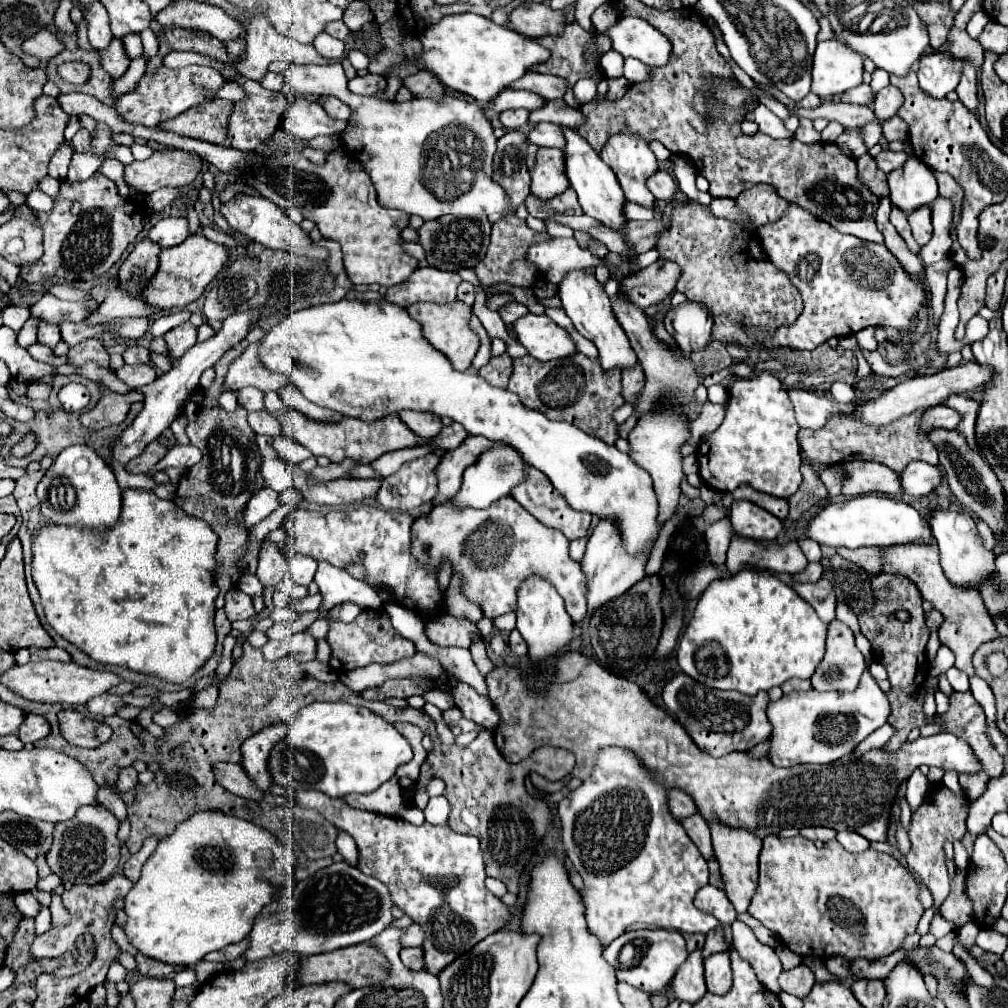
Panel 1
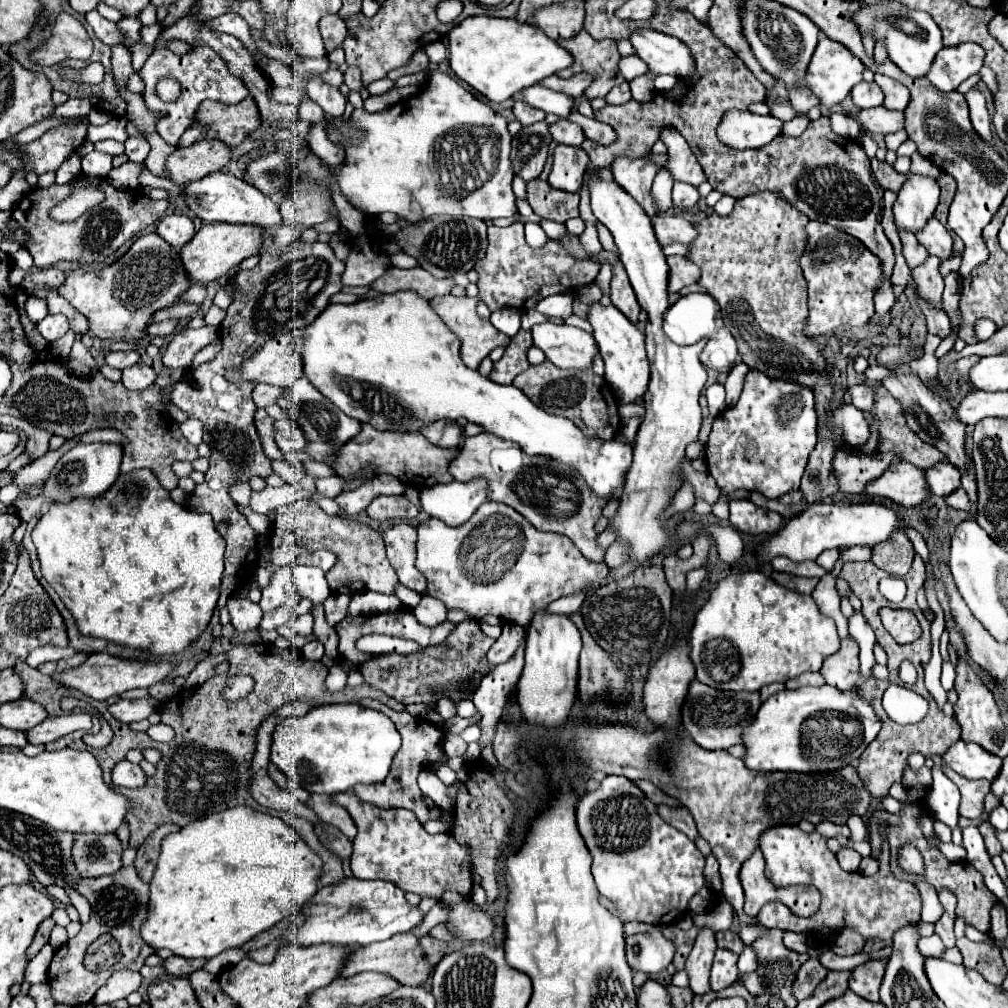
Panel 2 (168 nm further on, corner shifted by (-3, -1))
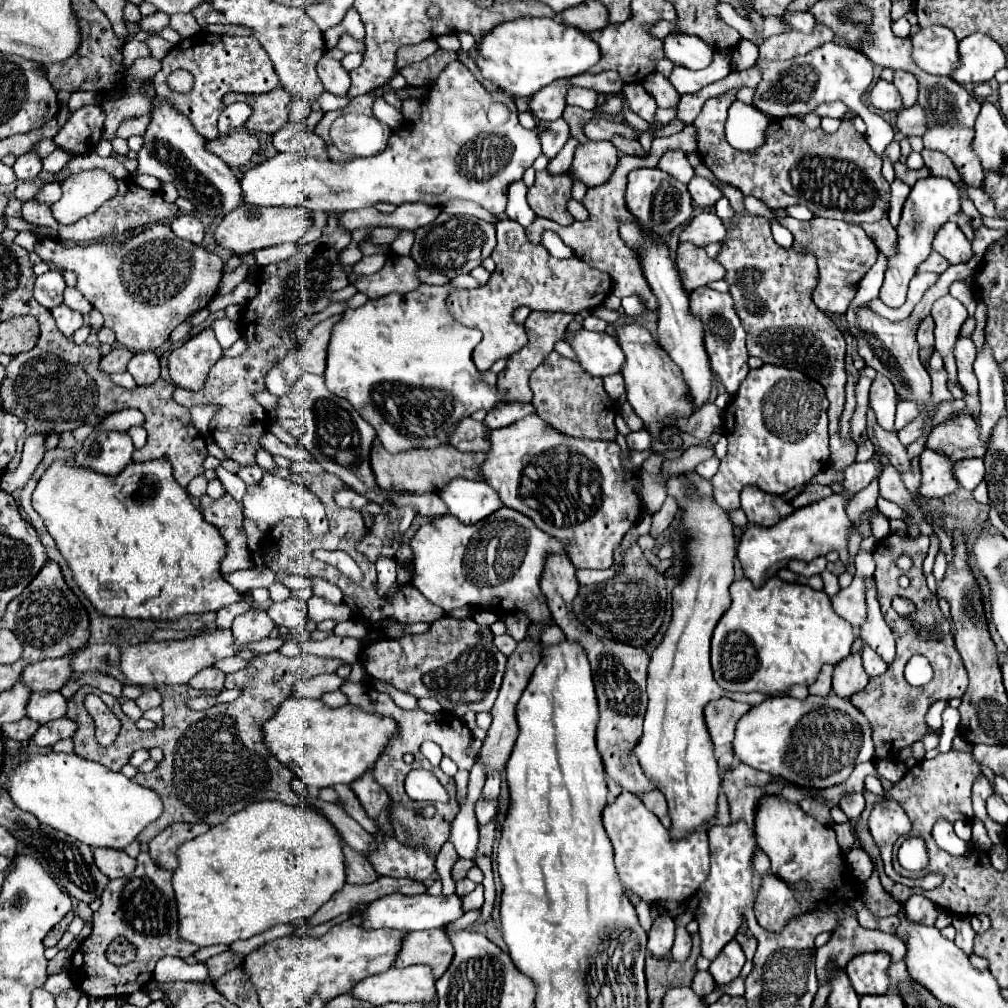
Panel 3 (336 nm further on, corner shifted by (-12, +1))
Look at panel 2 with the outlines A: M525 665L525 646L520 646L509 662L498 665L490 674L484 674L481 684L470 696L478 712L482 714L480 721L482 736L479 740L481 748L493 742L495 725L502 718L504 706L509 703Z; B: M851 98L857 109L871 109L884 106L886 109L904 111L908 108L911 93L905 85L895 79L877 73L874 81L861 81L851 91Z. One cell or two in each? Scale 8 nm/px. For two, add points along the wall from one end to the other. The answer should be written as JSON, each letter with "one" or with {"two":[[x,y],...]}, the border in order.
{"A":"one","B":{"two":[[874,80],[884,95],[883,105]]}}

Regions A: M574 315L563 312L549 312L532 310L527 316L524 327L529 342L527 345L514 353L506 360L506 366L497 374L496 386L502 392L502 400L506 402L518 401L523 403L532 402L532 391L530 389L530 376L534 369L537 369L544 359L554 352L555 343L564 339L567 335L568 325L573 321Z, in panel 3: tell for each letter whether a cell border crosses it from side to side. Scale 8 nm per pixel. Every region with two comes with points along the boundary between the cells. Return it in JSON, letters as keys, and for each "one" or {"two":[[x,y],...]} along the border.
{"A":"one"}

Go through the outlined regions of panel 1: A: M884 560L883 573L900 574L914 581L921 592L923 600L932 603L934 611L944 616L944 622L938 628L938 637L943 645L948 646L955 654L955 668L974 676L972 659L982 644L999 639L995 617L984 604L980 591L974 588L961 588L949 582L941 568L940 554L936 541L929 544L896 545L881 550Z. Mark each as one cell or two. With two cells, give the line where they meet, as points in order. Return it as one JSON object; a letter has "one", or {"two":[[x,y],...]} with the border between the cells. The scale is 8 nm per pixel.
{"A":"one"}

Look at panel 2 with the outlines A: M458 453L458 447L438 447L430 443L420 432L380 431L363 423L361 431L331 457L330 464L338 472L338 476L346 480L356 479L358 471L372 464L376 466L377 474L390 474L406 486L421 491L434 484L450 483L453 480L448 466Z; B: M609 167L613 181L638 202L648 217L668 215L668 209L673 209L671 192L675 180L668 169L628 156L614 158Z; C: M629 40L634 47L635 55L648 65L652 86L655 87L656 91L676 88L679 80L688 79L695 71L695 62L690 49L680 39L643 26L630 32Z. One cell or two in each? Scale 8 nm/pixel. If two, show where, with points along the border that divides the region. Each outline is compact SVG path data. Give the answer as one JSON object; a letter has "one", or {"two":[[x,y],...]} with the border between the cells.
{"A":"one","B":{"two":[[661,168],[655,174],[653,187],[650,192],[657,213]]},"C":{"two":[[650,76],[667,73],[679,79]]}}

